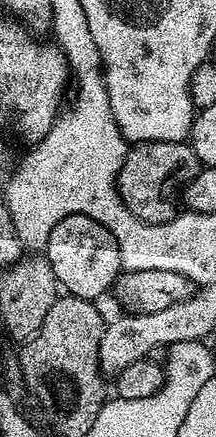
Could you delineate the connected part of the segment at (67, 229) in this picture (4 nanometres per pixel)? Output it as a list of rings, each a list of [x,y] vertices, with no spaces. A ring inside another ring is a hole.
[[[82,214],[67,216],[59,220],[55,228],[51,228],[43,257],[51,264],[58,287],[66,295],[75,298],[97,300],[100,294],[108,295],[123,270],[115,236],[111,236],[111,232],[107,232],[99,220],[91,220],[91,216]]]

